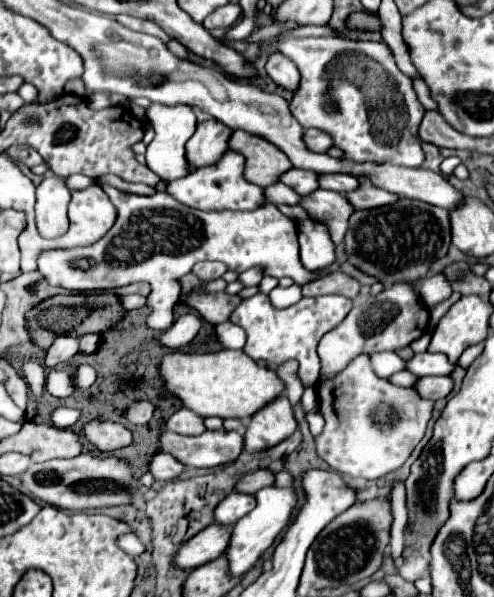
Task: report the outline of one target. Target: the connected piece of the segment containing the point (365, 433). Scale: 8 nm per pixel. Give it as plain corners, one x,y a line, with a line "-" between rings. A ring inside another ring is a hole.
357,356
345,372
331,382
317,384
325,428
317,436
317,454
335,470
353,478
379,478
397,470
419,444
431,418
433,400
423,400
415,390
399,388
375,376
369,356
-
387,408
391,420
381,424
375,414

